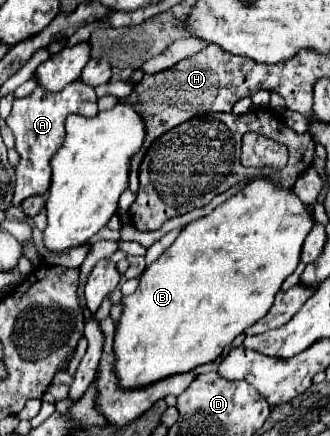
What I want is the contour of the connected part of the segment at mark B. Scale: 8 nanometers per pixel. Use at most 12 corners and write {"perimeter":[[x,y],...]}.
{"perimeter":[[256,177],[124,299],[120,385],[218,359],[314,223]]}

